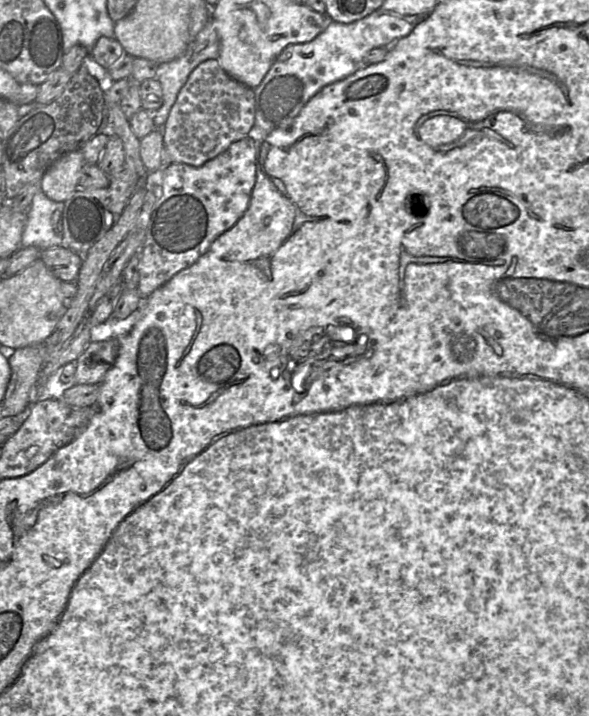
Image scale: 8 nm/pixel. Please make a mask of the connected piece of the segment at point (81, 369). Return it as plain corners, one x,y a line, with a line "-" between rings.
116,338
91,342
76,360
73,384
99,385
113,366
119,348

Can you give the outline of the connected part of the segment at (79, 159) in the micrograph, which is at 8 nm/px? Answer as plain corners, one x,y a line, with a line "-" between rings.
80,149
64,154
44,173
41,190
51,200
65,202
79,189
80,172
85,163

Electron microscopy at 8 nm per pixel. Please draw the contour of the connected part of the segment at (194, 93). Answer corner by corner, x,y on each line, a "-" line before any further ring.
209,59
202,62
199,66
197,66
192,73
190,74
188,80
181,88
180,92
178,93
177,99
174,102
168,119
163,127
157,127
163,129
163,148
162,148
162,167
167,167
171,163
184,163
188,165
192,165
195,167
199,167
206,163
207,161
215,158
222,152
224,152
232,142
235,142
245,136
253,129
255,124
255,112
256,112
256,105
255,105
255,93
254,89
242,84
241,82
235,80
229,74
227,74
224,69
221,67
218,59

